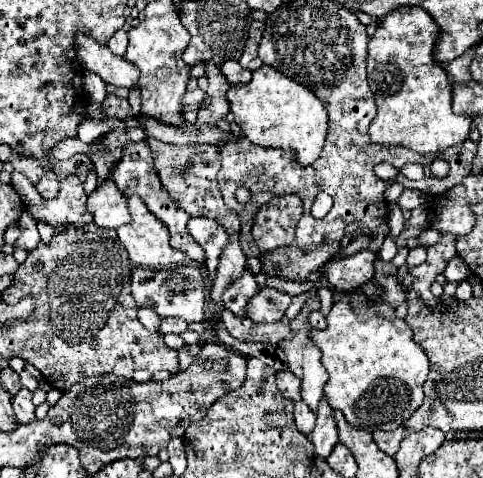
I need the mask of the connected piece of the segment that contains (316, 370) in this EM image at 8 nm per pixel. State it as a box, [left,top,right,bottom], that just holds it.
[280,294,328,412]

